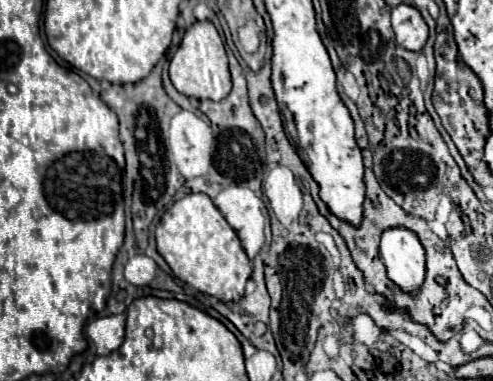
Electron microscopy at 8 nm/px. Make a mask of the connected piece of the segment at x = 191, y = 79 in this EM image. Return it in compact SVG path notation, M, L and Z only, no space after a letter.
M197 21L187 31L185 37L175 51L171 65L169 65L169 77L175 89L187 97L195 99L211 99L221 101L231 91L231 75L227 65L227 53L223 47L223 41L211 21Z

